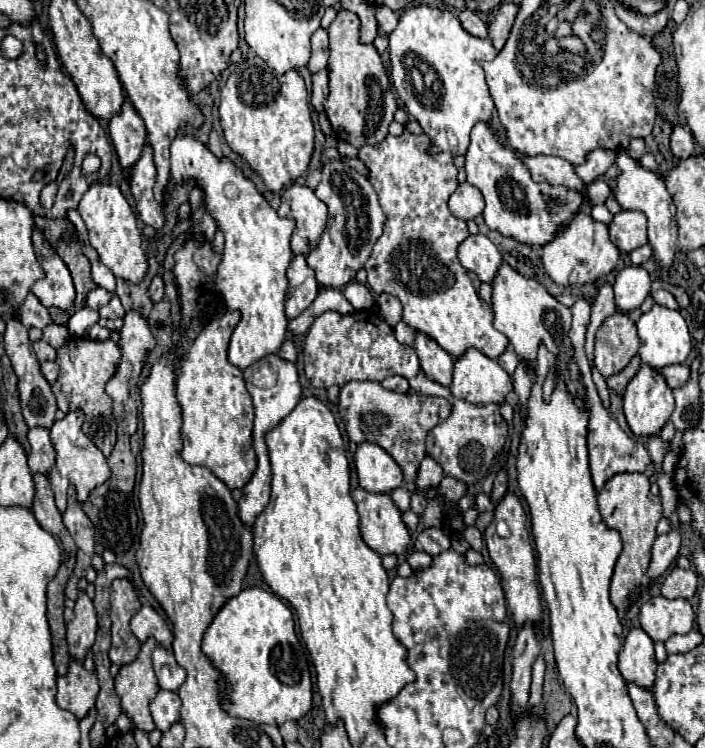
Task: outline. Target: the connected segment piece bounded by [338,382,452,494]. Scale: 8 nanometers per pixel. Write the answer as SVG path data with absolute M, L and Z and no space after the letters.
M348 382L340 390L338 406L340 406L340 416L346 422L348 438L352 442L356 442L356 444L362 444L364 440L372 442L372 444L380 444L380 448L384 448L400 464L400 468L404 472L404 484L406 484L408 492L410 494L418 492L414 480L416 480L420 462L426 456L426 434L436 424L440 424L442 420L446 420L450 416L452 404L448 400L444 400L444 398L430 398L430 396L422 396L422 394L398 394L398 392L382 388L380 382Z

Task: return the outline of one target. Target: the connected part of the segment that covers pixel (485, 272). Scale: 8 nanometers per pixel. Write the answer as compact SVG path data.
M476 234L476 236L468 236L460 244L458 260L466 270L478 274L478 278L482 282L492 284L494 276L498 274L502 256L500 256L498 248L484 234Z

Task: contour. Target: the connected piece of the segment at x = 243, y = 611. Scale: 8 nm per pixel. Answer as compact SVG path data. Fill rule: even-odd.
M244 588L232 596L212 618L208 632L204 632L202 650L232 684L232 692L224 702L228 714L282 726L288 720L302 718L310 710L312 682L308 656L296 638L292 610L272 592Z

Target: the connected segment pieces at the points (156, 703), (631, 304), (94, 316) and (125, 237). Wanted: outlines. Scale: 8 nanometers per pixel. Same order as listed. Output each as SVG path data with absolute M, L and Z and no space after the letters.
M160 690L150 704L150 712L158 730L168 730L172 724L180 722L180 696L178 692Z
M626 266L616 274L614 280L614 298L618 310L634 310L640 308L644 298L650 294L652 278L642 266Z
M82 308L74 312L69 320L64 324L72 336L82 336L90 326L96 324L100 319L98 311Z
M96 182L82 196L78 212L88 226L90 244L96 248L100 260L114 272L116 278L122 278L130 284L138 284L148 272L146 252L142 248L142 236L136 226L136 216L130 210L130 204L122 196L118 186Z

